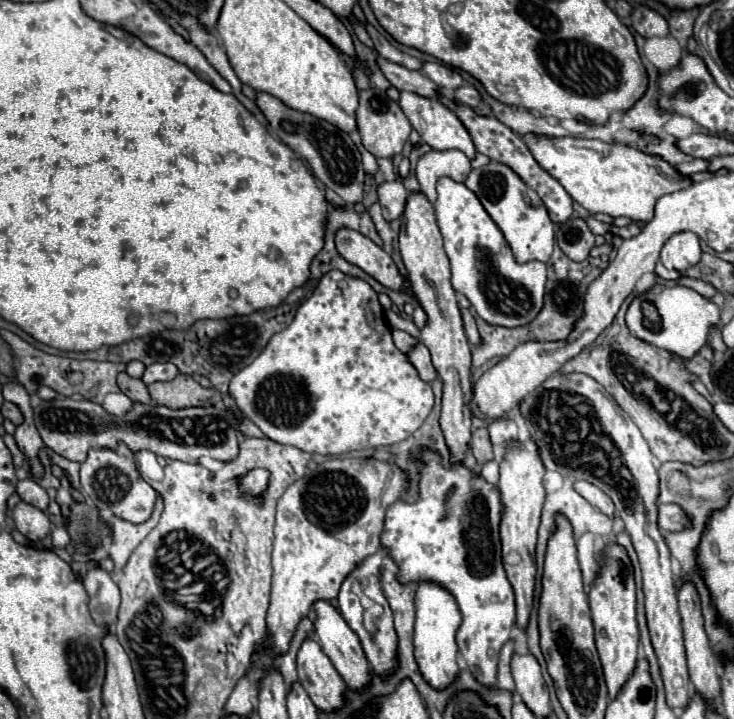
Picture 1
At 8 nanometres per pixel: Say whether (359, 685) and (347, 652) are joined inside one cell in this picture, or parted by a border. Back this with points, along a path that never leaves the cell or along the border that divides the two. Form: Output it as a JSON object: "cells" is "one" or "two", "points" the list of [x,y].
{"cells":"one","points":[[351,665]]}

